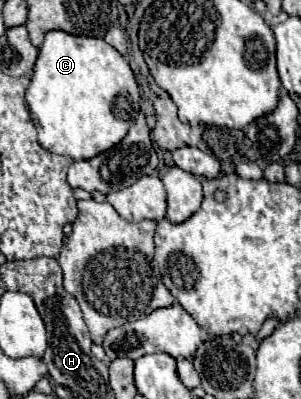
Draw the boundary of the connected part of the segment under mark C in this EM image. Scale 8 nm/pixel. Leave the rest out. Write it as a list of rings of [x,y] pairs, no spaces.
[[[52,30],[46,34],[44,44],[40,46],[34,74],[26,90],[26,104],[38,128],[38,142],[48,152],[68,156],[72,160],[88,160],[100,152],[110,150],[126,136],[128,128],[140,112],[140,90],[128,62],[102,38],[72,36],[62,30]]]

